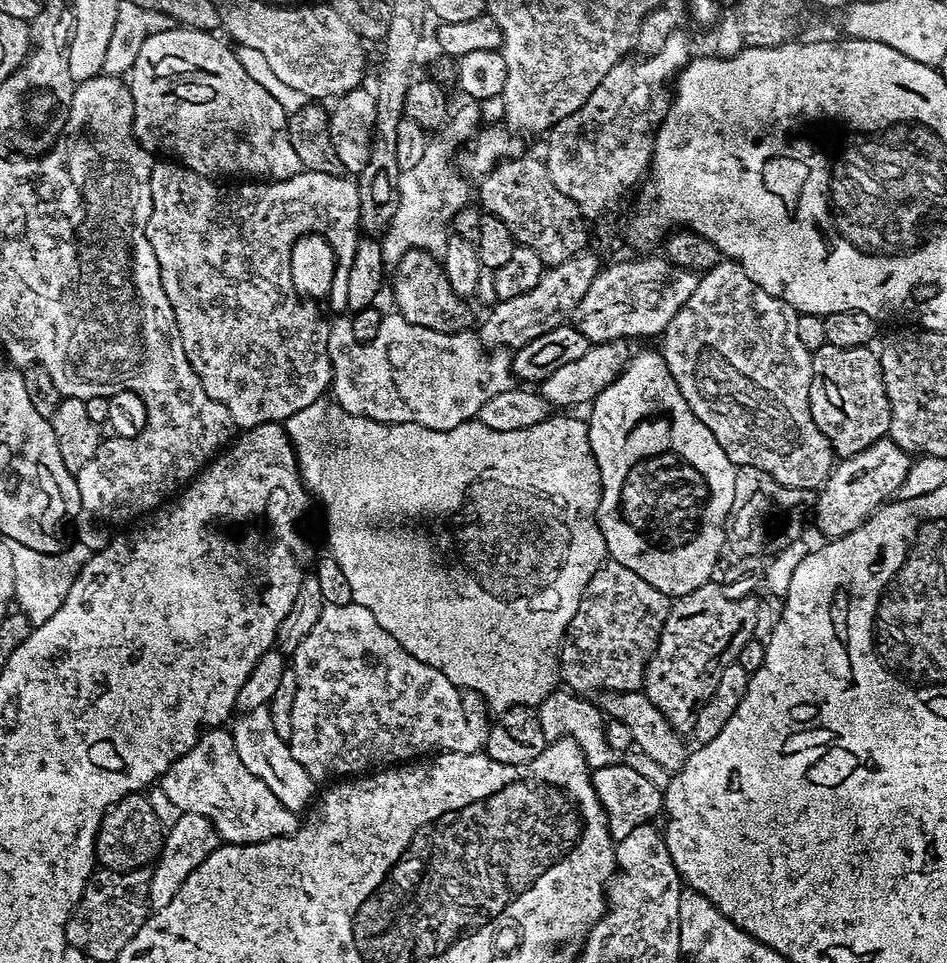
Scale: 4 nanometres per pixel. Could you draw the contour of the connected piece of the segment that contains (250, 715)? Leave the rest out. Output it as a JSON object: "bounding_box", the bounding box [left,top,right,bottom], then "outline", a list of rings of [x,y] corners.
{"bounding_box":[230,706,314,813],"outline":[[[266,706],[249,708],[241,711],[239,715],[235,717],[236,725],[234,720],[230,728],[238,758],[242,758],[250,774],[262,778],[262,782],[270,786],[270,790],[282,802],[282,806],[286,806],[286,810],[303,813],[313,803],[314,781],[310,774],[306,774],[306,770],[302,770],[302,766],[298,766],[298,758],[294,758],[294,754],[289,750],[288,741],[278,738],[278,730],[274,730],[274,718],[270,718],[270,710]]]}

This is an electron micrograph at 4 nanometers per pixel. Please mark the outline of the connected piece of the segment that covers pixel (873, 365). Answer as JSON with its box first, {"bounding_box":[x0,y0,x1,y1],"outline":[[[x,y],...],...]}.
{"bounding_box":[810,344,890,457],"outline":[[[824,344],[813,352],[810,410],[818,430],[826,434],[832,451],[837,457],[853,456],[866,450],[866,446],[885,439],[890,430],[890,398],[886,398],[886,386],[882,382],[879,355],[871,347],[843,348],[829,344]]]}

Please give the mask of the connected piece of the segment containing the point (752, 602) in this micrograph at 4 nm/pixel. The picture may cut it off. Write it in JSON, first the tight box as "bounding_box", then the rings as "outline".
{"bounding_box":[642,582,756,734],"outline":[[[709,582],[679,597],[669,607],[654,654],[644,668],[642,691],[658,710],[662,710],[677,732],[688,734],[695,728],[698,710],[702,710],[710,694],[714,694],[714,686],[718,686],[718,678],[726,663],[724,651],[743,630],[744,624],[756,620],[756,599],[751,595],[731,600],[722,594],[719,583]]]}

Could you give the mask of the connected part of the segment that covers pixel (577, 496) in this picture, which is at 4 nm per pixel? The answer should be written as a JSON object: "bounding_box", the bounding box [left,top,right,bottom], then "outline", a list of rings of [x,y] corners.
{"bounding_box":[283,398,608,713],"outline":[[[321,398],[315,400],[306,410],[298,410],[289,420],[283,421],[284,431],[287,432],[292,449],[296,452],[296,465],[300,468],[300,476],[304,480],[304,487],[308,489],[313,497],[320,499],[320,504],[324,507],[324,520],[328,523],[328,548],[327,551],[342,566],[342,574],[346,574],[346,582],[350,582],[352,599],[355,603],[366,606],[374,618],[378,618],[378,626],[386,630],[386,634],[394,634],[398,642],[418,662],[426,662],[426,666],[434,666],[434,670],[442,670],[450,682],[454,682],[456,687],[469,692],[476,692],[484,699],[485,704],[493,713],[505,712],[514,706],[526,706],[536,708],[543,702],[551,692],[557,691],[560,680],[560,640],[564,637],[566,626],[570,618],[578,610],[578,602],[594,574],[600,565],[604,563],[608,556],[608,547],[600,533],[600,526],[596,522],[596,507],[600,504],[600,471],[596,465],[594,454],[590,450],[590,438],[588,437],[588,425],[583,419],[575,420],[572,414],[552,414],[547,420],[543,420],[538,426],[530,426],[526,430],[506,430],[505,432],[495,432],[490,430],[490,426],[481,424],[479,419],[468,420],[462,425],[450,430],[432,430],[426,426],[414,424],[384,424],[381,421],[374,421],[368,417],[352,416],[342,408],[342,406],[332,398]]]}

